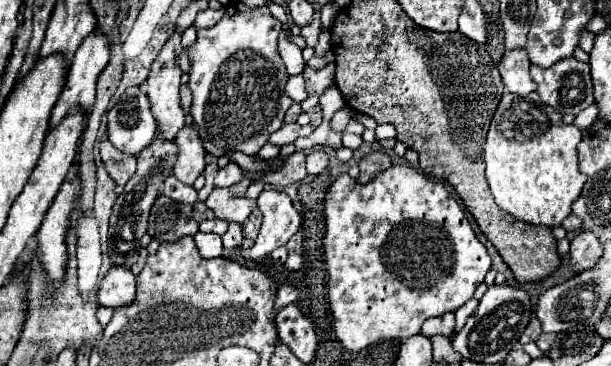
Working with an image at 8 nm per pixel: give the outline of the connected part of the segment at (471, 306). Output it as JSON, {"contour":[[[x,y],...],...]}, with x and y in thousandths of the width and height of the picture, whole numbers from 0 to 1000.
{"contour":[[[768,817],[758,839],[751,839],[748,850],[745,850],[745,866],[748,866],[748,899],[755,899],[758,888],[761,888],[761,877],[768,872],[768,861],[781,844],[781,817]]]}

